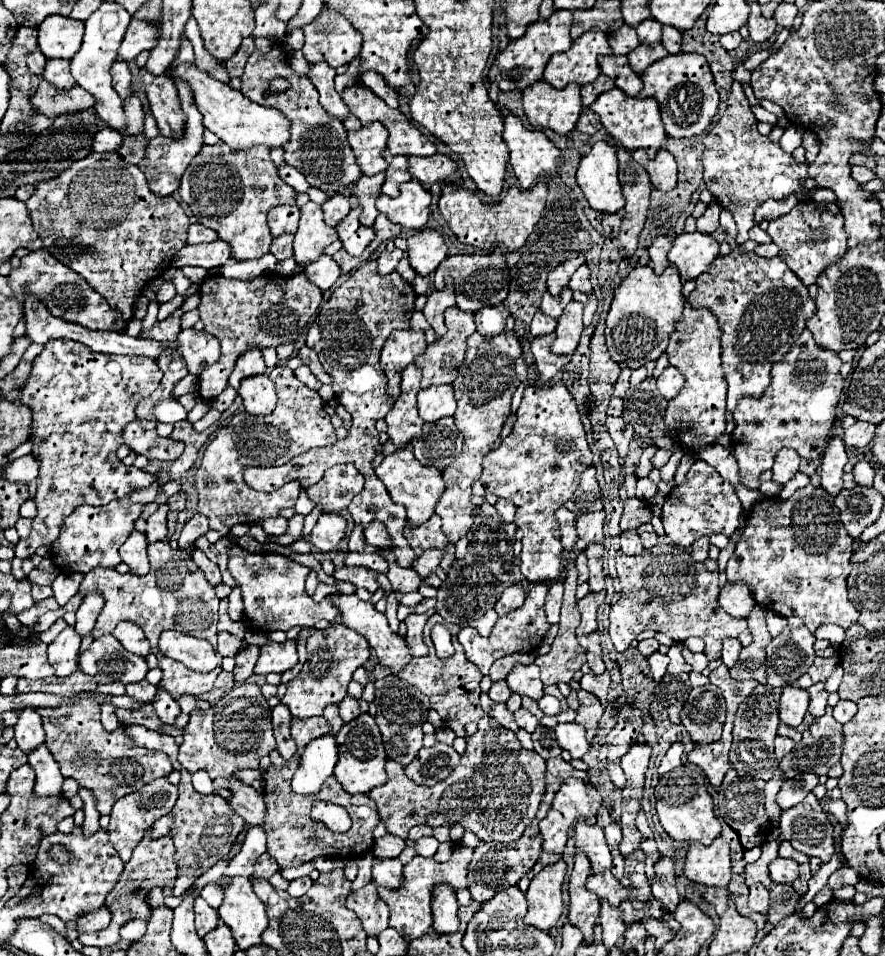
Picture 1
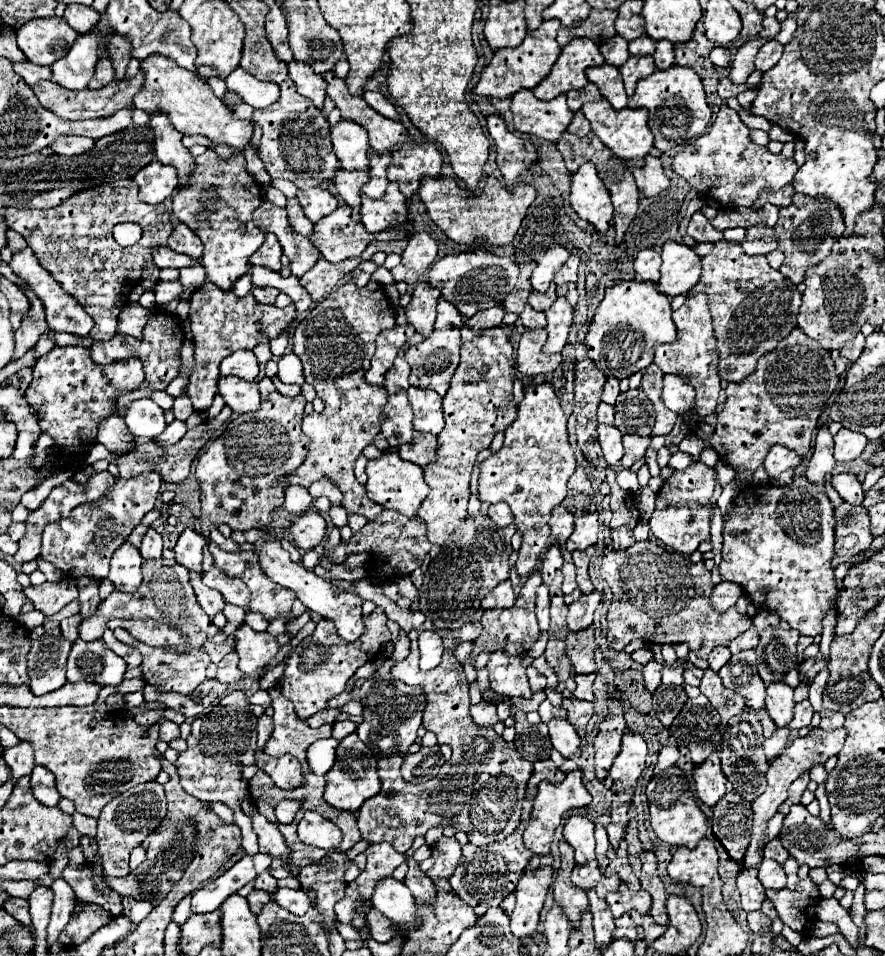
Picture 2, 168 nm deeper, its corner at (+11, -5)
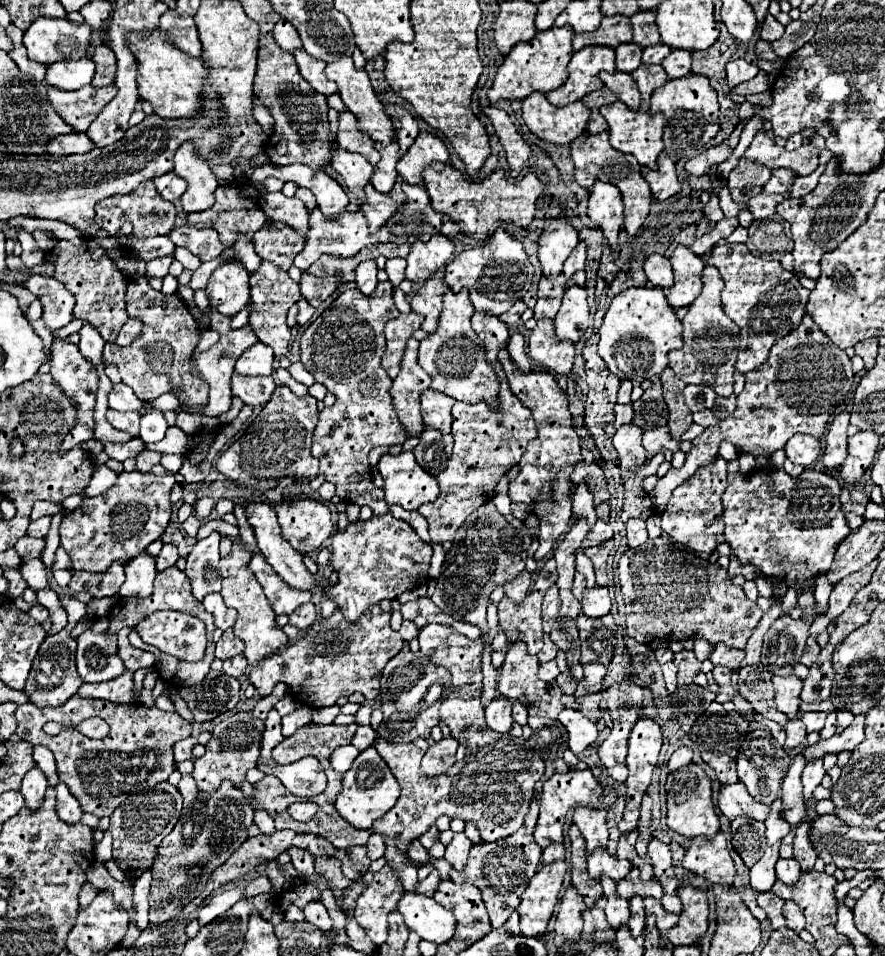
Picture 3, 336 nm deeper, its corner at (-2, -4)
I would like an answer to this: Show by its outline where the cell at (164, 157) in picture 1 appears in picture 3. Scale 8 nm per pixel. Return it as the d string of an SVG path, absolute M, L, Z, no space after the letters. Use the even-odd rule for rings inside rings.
M173 171L155 177L153 183L155 183L155 187L157 187L157 193L159 193L165 201L177 201L177 199L185 193L185 189L187 189L187 183L185 183L179 175L175 175Z

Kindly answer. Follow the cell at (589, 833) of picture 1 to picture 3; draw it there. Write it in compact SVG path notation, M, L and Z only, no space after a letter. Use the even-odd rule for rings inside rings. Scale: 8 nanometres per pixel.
M579 807L575 809L573 823L579 827L581 835L587 843L587 853L593 853L599 847L607 845L609 833L607 833L607 811L605 809L589 809Z

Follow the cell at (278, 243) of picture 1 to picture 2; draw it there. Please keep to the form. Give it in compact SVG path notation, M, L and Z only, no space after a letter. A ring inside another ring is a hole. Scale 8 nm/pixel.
M266 234L264 244L258 248L258 252L252 254L250 264L258 264L258 266L264 266L264 268L268 268L268 270L278 272L278 270L282 268L280 256L282 256L282 246L280 246L280 242L276 240L276 236Z

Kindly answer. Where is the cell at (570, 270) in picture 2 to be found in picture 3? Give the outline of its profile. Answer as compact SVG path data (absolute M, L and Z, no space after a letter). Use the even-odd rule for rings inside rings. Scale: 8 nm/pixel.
M579 243L575 249L573 249L573 253L569 255L569 259L565 261L565 267L563 267L563 275L569 279L575 271L579 271L579 269L585 269L585 243Z

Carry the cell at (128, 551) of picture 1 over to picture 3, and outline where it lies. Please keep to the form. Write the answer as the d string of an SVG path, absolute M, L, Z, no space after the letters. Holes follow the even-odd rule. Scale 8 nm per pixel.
M141 551L137 559L125 563L125 575L127 579L119 589L121 597L149 597L153 593L153 579L157 575L155 559L147 551Z

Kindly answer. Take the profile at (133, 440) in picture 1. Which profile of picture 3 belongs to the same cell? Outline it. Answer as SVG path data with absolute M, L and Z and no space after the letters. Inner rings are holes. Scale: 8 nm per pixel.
M107 411L107 421L119 429L129 433L131 437L139 437L139 417L135 413L121 413L121 411Z

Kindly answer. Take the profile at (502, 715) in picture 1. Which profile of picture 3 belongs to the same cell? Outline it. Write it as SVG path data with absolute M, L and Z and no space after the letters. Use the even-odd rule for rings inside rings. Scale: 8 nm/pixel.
M501 697L501 699L493 699L487 707L485 707L485 719L487 725L497 731L497 733L509 733L513 719L511 719L511 701Z

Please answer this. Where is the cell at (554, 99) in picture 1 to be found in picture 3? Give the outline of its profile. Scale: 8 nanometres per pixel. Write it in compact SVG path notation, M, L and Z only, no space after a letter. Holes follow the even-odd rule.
M531 93L523 101L523 119L531 133L549 143L571 143L577 139L589 119L591 111L581 103L573 101L565 107L555 107L547 101L545 93Z

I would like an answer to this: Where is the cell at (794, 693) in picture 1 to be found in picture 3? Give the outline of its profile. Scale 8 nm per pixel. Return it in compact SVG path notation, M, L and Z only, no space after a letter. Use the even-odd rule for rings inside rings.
M795 675L789 677L773 677L773 685L775 685L775 703L777 709L781 713L785 713L789 719L797 719L799 717L799 693L803 687L803 681Z

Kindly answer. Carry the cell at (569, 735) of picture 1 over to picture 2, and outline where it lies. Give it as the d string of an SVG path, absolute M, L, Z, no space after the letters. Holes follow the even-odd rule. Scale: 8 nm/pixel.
M552 718L548 722L548 728L550 728L550 742L552 746L564 756L564 758L570 758L578 746L580 746L580 736L576 732L576 728L564 720L564 718Z

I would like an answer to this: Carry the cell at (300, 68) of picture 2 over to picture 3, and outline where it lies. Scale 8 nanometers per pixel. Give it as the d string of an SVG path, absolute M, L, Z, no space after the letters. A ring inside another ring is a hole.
M297 49L293 55L295 55L295 61L299 65L299 71L301 71L303 79L307 79L317 93L321 93L325 97L337 93L337 83L333 83L325 77L325 63L323 61L313 59L303 49Z

